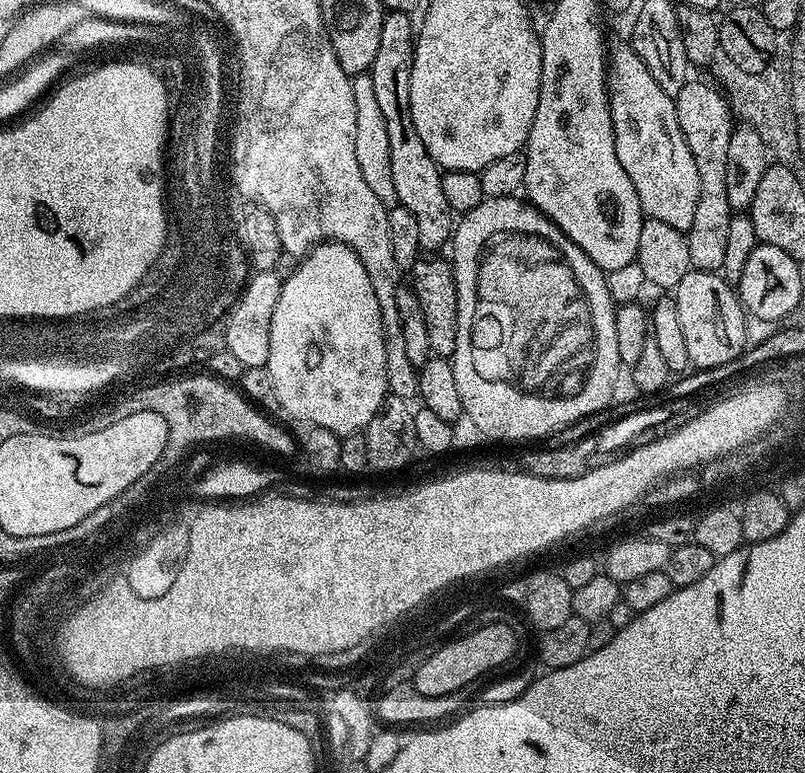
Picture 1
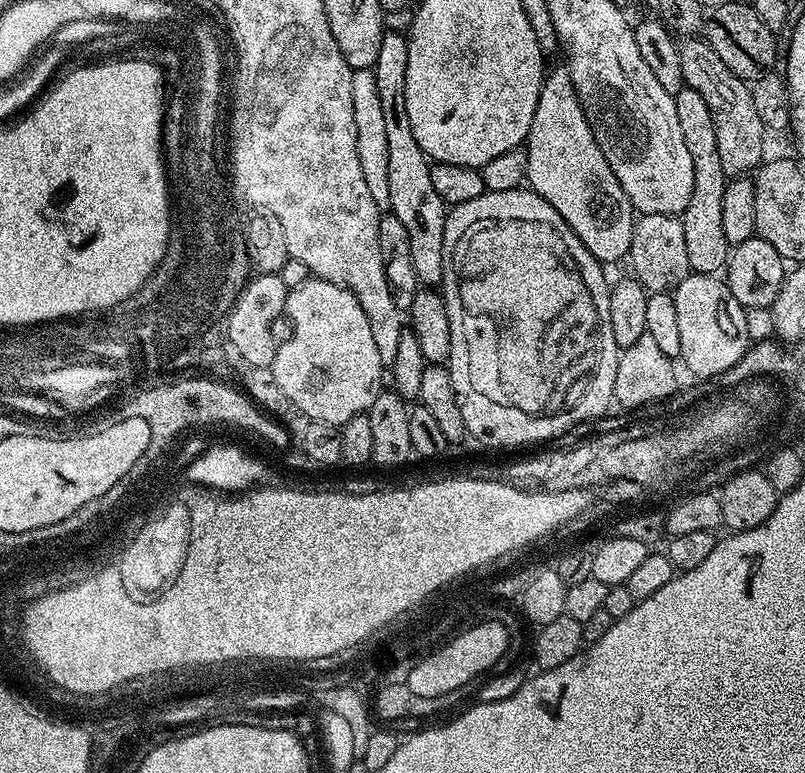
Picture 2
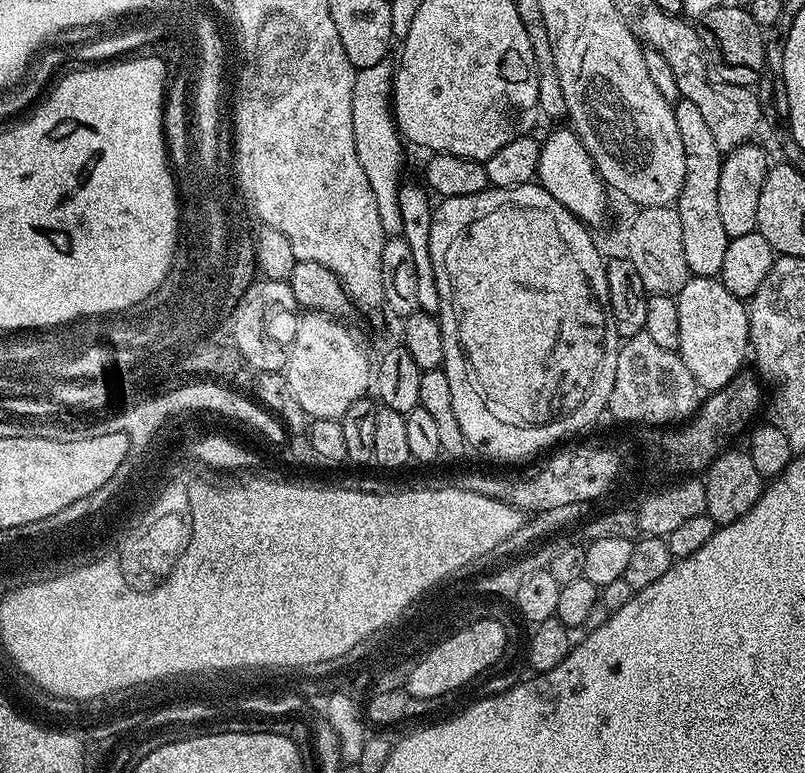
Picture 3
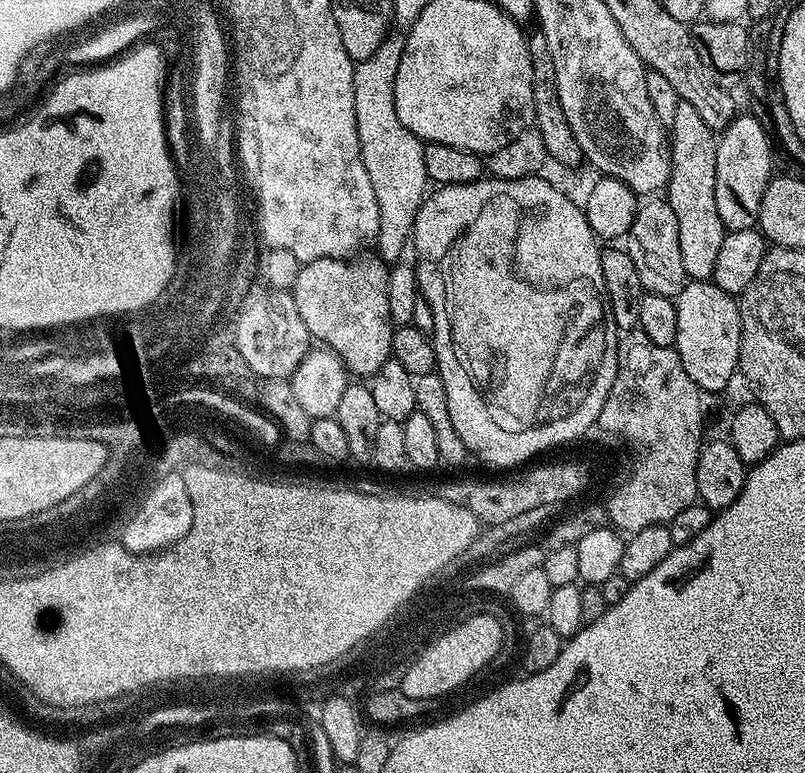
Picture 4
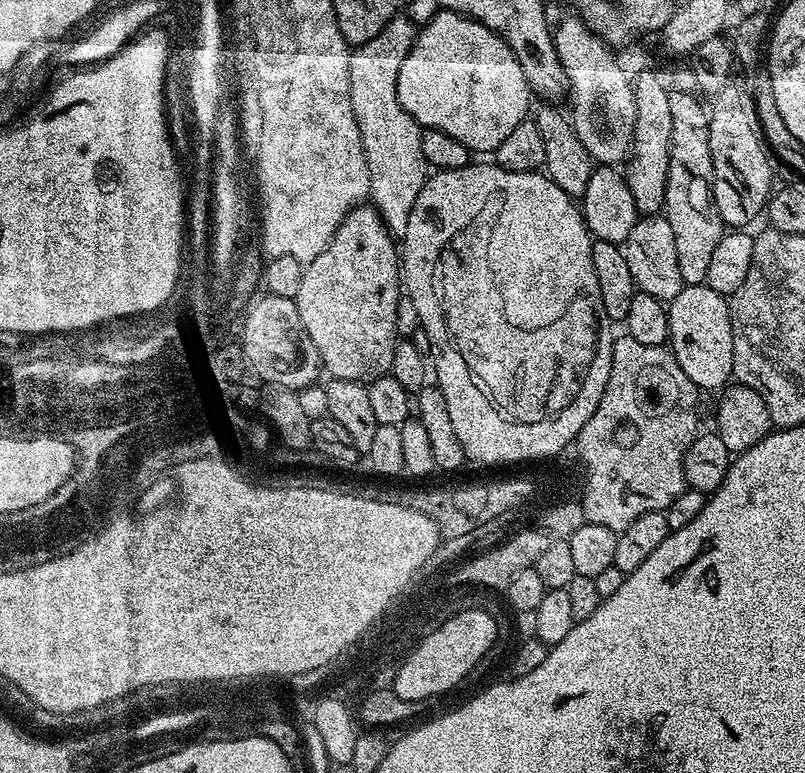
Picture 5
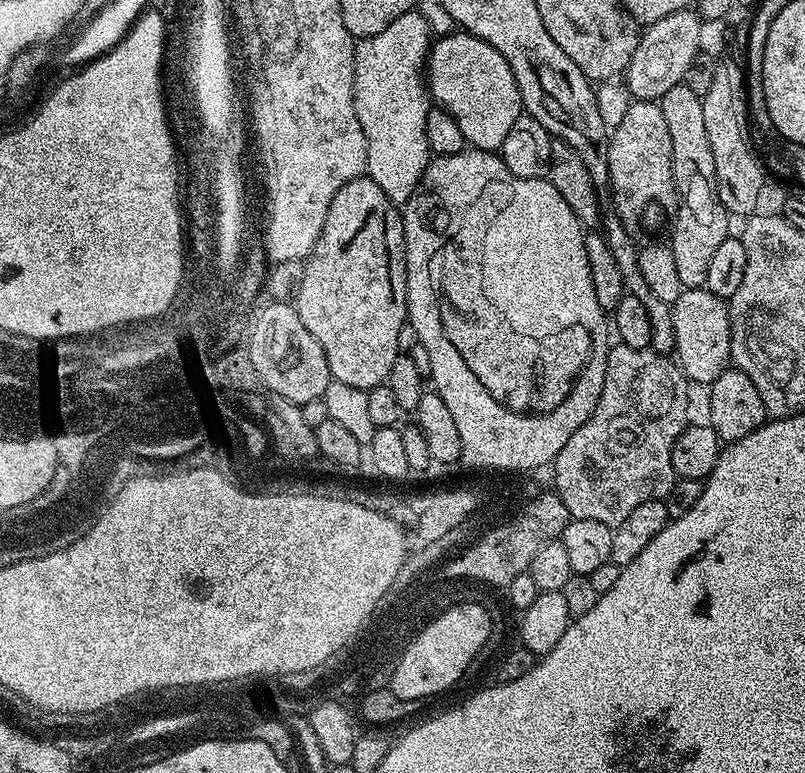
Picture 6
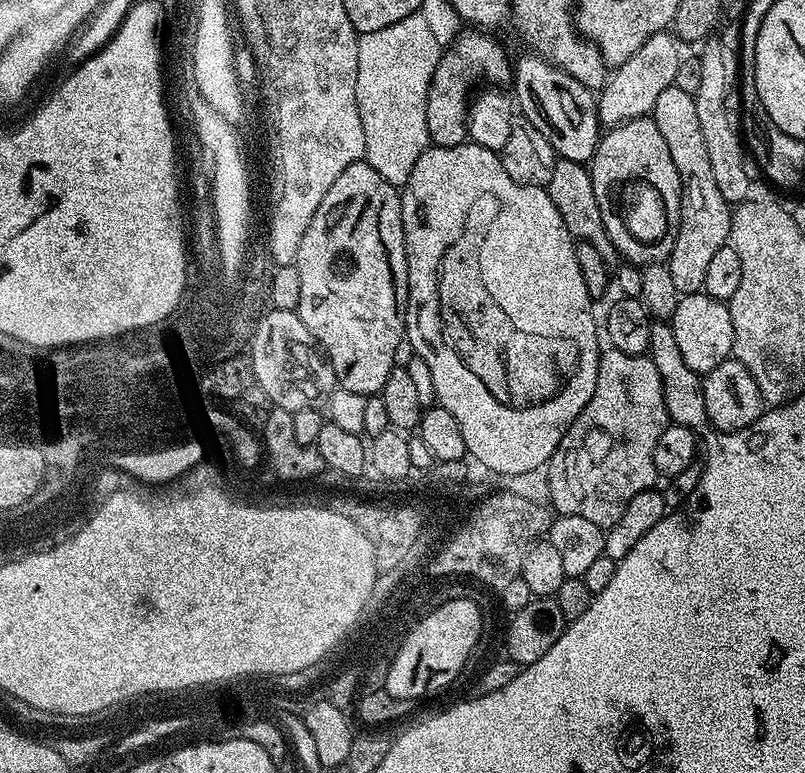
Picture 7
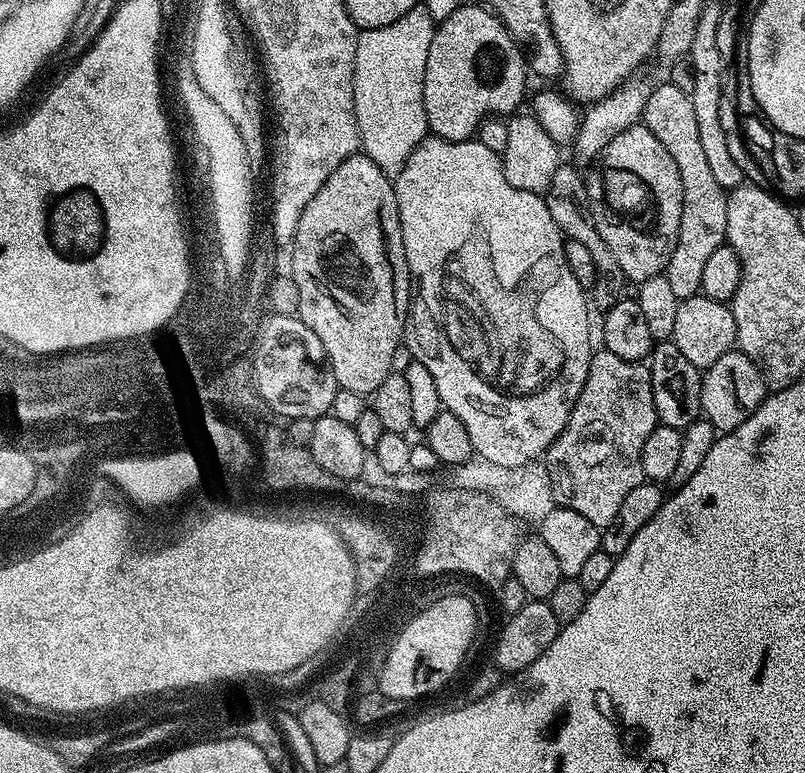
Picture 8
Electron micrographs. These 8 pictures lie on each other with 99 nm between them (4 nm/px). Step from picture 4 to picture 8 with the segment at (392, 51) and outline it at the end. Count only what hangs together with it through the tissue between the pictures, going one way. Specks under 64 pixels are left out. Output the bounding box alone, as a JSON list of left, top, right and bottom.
[354,6,437,178]

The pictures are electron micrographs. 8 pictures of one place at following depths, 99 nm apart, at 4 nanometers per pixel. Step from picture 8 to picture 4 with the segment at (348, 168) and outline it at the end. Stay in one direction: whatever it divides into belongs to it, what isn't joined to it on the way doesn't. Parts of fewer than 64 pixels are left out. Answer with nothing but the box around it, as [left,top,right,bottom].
[290,258,394,378]

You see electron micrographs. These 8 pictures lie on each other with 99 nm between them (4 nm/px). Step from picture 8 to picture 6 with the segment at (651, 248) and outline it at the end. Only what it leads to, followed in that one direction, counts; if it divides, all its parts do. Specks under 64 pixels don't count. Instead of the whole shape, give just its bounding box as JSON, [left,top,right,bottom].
[608,100,678,242]

